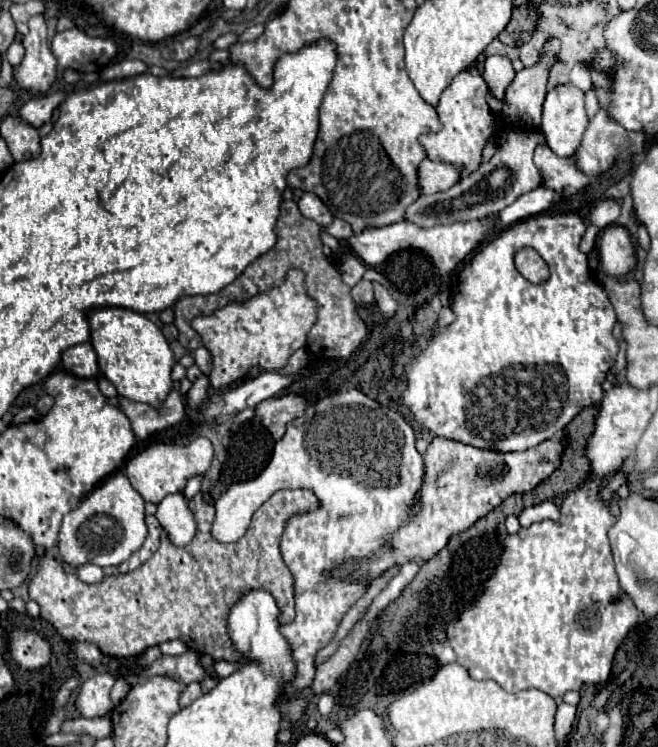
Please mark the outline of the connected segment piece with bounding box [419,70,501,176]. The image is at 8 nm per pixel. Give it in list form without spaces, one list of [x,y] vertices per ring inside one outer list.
[[[463,70],[453,78],[453,82],[441,94],[441,100],[437,104],[441,130],[419,138],[429,160],[457,164],[461,166],[461,176],[469,176],[479,168],[483,148],[487,146],[489,140],[499,138],[499,130],[501,130],[501,120],[487,106],[485,92],[487,92],[487,84],[479,74],[475,76],[469,70]]]

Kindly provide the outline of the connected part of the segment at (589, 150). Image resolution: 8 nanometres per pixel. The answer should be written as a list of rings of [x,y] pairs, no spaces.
[[[599,110],[585,130],[581,146],[577,150],[577,168],[587,174],[605,172],[621,150],[627,148],[627,130],[609,118],[607,110]]]

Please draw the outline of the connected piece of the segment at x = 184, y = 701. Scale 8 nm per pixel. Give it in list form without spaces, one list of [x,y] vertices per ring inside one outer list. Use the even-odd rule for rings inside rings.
[[[191,682],[191,684],[187,684],[187,686],[185,686],[185,690],[181,692],[181,698],[179,698],[179,704],[181,704],[181,708],[189,706],[189,702],[197,700],[201,694],[203,694],[203,692],[201,692],[201,688],[199,688],[199,684],[197,684],[197,682]]]

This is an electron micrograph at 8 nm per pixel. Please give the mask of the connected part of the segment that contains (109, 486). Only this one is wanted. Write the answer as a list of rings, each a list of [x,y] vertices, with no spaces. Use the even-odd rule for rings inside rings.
[[[123,472],[111,474],[81,502],[81,506],[77,506],[77,510],[71,510],[65,516],[59,534],[63,562],[71,566],[81,566],[85,562],[93,562],[97,566],[117,566],[127,560],[141,548],[147,536],[143,504],[145,500],[133,490]]]

